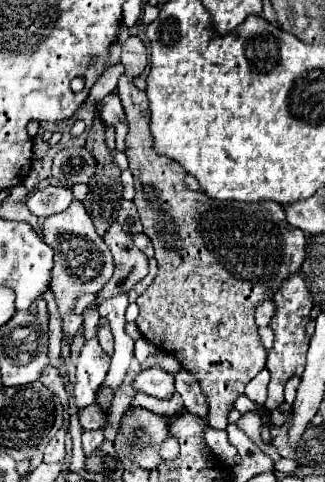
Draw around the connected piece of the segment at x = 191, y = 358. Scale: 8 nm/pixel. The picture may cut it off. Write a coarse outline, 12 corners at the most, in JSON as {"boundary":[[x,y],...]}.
{"boundary":[[138,37],[118,81],[158,275],[136,325],[210,427],[266,365],[254,311],[304,263],[278,203],[214,201],[152,151]]}

